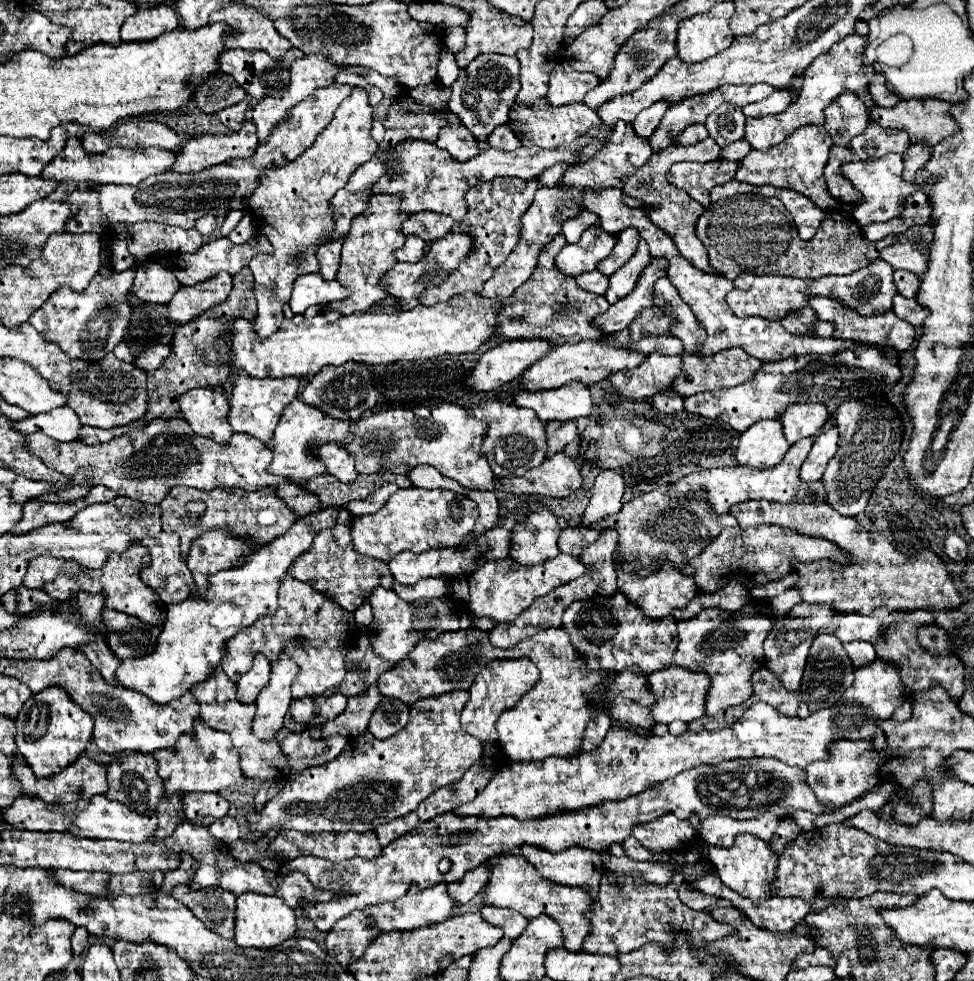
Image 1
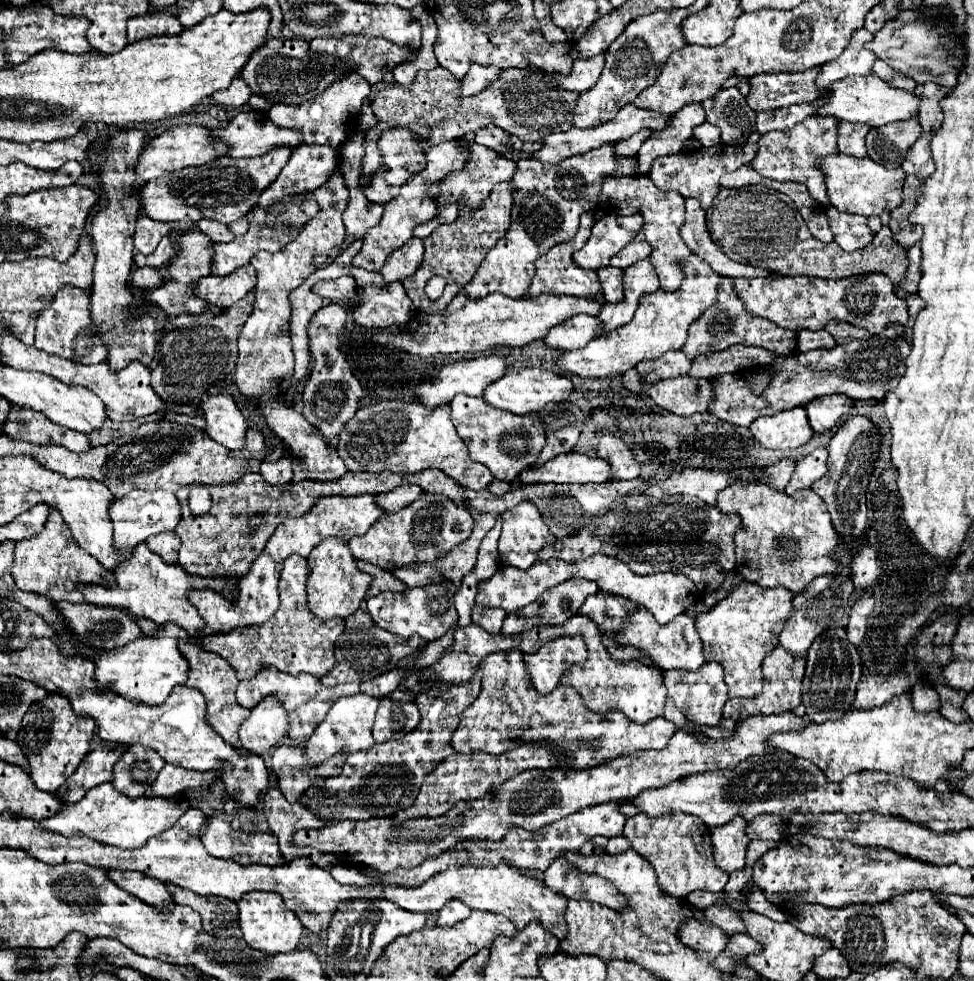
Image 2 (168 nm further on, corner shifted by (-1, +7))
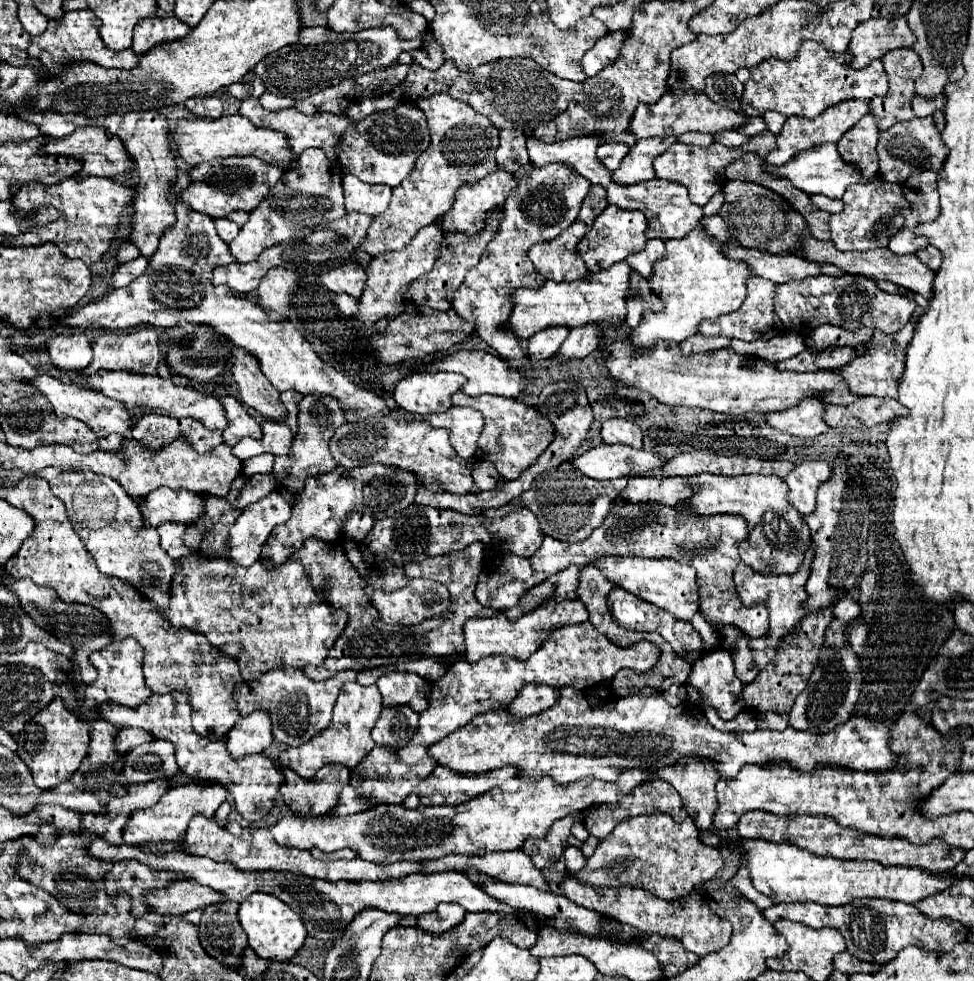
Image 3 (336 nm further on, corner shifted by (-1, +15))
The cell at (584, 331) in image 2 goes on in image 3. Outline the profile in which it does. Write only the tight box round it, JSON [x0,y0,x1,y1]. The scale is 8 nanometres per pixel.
[529,325,569,359]

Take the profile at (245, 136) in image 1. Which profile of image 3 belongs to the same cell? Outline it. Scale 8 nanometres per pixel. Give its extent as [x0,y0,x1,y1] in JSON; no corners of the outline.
[239,99,429,185]

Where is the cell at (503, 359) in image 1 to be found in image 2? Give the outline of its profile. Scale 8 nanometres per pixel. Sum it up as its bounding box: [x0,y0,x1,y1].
[413,355,505,411]

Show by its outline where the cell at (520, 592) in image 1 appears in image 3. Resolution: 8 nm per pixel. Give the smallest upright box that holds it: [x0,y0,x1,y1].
[591,557,699,621]

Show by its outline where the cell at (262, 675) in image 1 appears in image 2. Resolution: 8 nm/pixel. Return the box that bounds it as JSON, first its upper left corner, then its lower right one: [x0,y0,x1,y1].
[237,667,337,743]

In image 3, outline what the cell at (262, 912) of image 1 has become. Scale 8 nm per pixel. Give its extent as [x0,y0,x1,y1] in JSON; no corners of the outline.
[239,893,307,961]

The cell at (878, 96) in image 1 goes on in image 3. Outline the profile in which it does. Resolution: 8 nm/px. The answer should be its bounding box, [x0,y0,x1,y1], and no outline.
[870,49,923,129]

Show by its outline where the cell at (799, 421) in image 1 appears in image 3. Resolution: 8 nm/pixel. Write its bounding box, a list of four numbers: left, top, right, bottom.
[823,395,907,427]

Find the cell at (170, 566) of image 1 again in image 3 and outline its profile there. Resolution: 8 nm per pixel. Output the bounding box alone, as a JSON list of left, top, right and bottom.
[157,523,191,559]

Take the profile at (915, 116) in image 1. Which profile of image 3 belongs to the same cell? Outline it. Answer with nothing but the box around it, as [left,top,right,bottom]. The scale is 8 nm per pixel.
[743,41,887,119]

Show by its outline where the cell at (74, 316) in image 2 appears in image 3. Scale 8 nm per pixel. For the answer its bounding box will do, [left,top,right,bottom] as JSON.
[47,333,91,369]

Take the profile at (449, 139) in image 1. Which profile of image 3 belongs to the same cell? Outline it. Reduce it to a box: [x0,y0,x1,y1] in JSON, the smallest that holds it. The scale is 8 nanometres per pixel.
[443,167,517,233]

